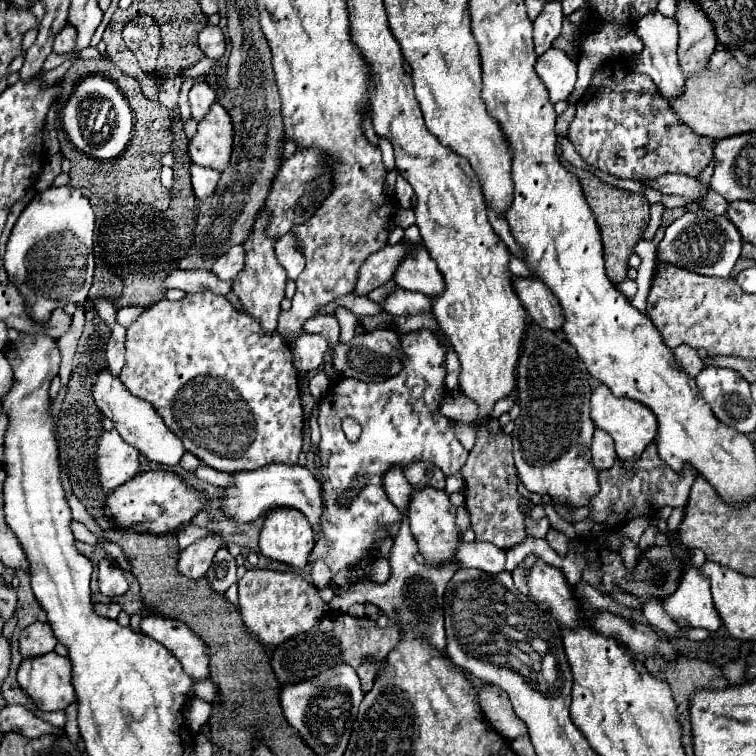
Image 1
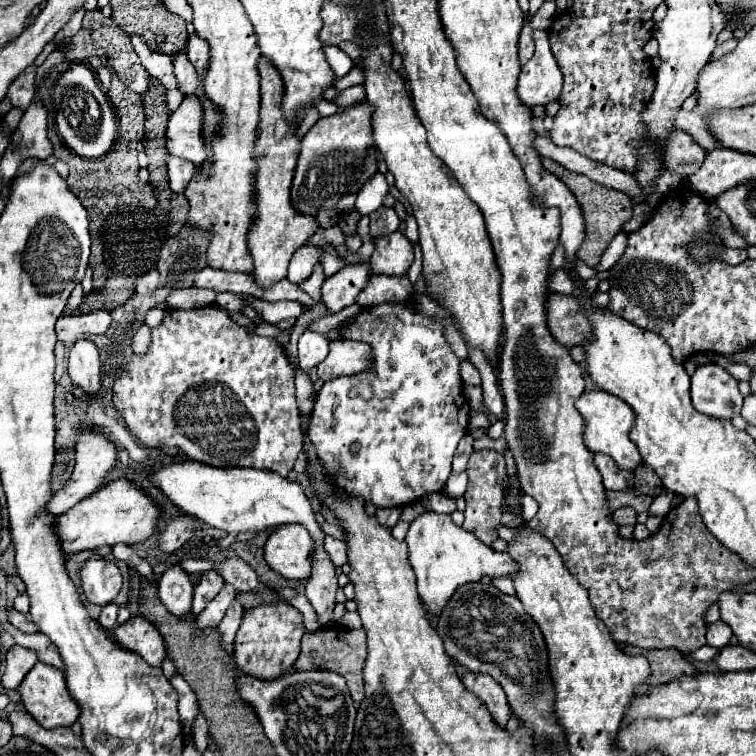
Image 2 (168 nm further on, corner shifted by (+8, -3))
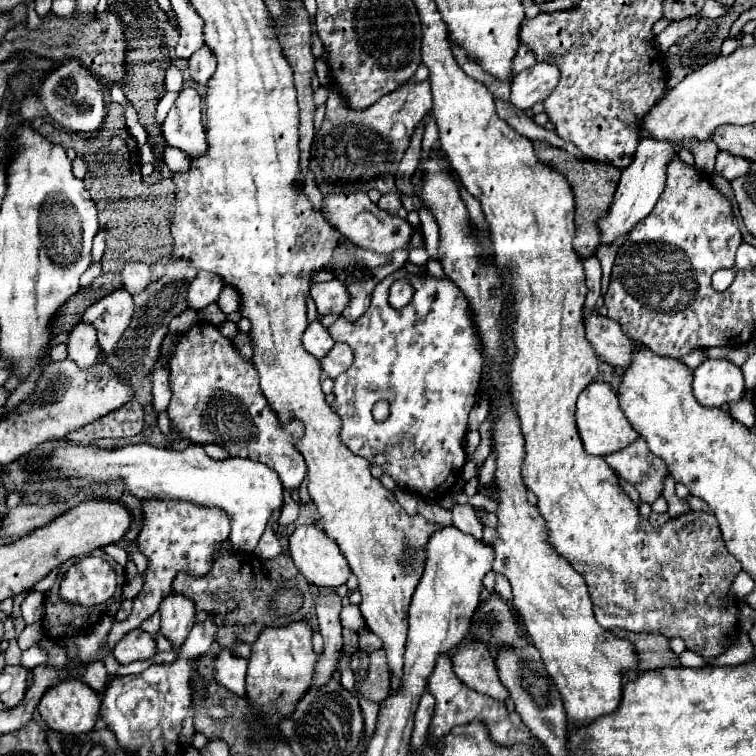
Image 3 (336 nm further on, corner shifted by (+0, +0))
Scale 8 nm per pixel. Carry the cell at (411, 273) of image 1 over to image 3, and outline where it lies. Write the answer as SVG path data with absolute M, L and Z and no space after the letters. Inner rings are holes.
M354 192L348 196L328 196L322 200L322 214L336 230L340 230L342 236L350 238L354 244L360 244L360 248L368 248L368 250L380 252L380 254L408 250L412 226L404 218L392 216L392 214L380 210L368 198L366 192Z

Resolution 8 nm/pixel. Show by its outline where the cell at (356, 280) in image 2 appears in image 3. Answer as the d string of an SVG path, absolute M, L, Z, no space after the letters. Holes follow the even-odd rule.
M338 280L312 284L310 296L312 296L312 300L316 302L316 312L318 312L318 316L342 314L342 310L344 310L346 304L348 304L348 292L346 292L346 288L344 288Z

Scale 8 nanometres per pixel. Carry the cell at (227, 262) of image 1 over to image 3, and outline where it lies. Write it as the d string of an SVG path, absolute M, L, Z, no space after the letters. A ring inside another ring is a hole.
M198 272L186 292L188 308L190 310L206 308L208 304L218 300L218 294L222 288L224 288L224 284L220 284L220 280L216 280L216 276L208 276L206 272Z

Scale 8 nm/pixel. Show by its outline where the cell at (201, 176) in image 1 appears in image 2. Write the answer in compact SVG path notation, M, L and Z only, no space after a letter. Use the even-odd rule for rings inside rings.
M168 157L166 161L168 165L168 181L170 181L170 189L174 193L184 193L190 179L194 177L196 173L196 165L192 161L186 161L186 159L180 159L180 157Z

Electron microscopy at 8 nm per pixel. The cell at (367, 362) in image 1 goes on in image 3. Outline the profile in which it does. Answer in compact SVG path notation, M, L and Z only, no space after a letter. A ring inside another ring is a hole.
M334 344L334 348L320 360L320 364L330 378L336 378L340 372L346 372L346 368L352 364L352 358L352 348L346 344Z

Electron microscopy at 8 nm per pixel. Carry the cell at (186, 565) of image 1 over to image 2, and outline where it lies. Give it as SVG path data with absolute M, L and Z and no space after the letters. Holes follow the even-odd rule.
M180 563L170 565L158 581L158 593L166 609L174 615L186 615L192 609L192 593L194 585L190 575L182 569Z

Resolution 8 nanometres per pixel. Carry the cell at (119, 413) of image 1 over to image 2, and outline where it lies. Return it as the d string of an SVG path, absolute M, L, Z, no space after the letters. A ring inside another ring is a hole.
M80 339L74 343L68 355L68 375L76 387L82 387L88 395L96 397L100 393L100 355L98 347L88 341Z

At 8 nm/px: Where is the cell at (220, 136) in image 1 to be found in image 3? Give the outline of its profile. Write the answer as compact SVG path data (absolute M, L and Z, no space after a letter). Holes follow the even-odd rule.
M184 88L162 124L164 142L188 156L202 156L206 152L206 132L200 110L200 94L194 88Z

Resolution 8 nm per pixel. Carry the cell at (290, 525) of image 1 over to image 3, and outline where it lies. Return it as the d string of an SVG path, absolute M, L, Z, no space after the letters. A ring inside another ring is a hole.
M298 526L290 536L288 552L290 552L292 560L296 562L300 574L304 574L304 578L314 586L336 588L336 586L346 584L348 578L350 578L348 560L340 552L338 544L330 536L326 536L326 532L320 530L318 526Z

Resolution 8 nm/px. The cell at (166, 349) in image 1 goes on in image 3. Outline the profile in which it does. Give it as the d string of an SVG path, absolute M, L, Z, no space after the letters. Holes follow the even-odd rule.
M198 324L186 334L178 338L176 350L170 358L170 388L172 388L172 400L168 406L170 424L188 436L194 444L218 444L228 448L230 456L238 458L250 458L254 462L268 464L282 480L282 484L288 490L298 490L306 476L306 464L300 452L296 450L296 442L302 436L302 424L300 422L288 422L286 426L280 426L276 414L272 412L270 404L266 404L266 398L262 396L258 388L258 372L252 366L252 362L244 362L240 354L236 352L234 344L228 342L220 334L220 330L212 324Z

